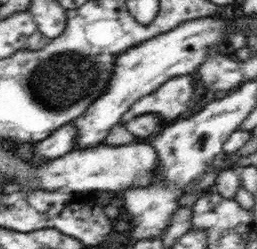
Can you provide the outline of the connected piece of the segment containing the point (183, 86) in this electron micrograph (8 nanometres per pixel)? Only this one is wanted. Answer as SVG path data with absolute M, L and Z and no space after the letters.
M190 74L165 81L154 93L136 100L121 117L120 124L128 123L130 119L145 113L156 113L168 122L180 118L194 93L194 85L196 83Z

